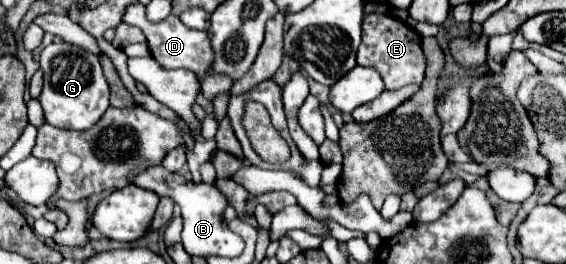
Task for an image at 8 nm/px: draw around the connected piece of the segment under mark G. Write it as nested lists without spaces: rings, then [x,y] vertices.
[[[50,43],[40,53],[40,69],[44,71],[44,89],[40,95],[40,105],[46,115],[46,123],[62,129],[86,131],[108,109],[110,87],[104,79],[100,61],[94,53],[68,43]]]

